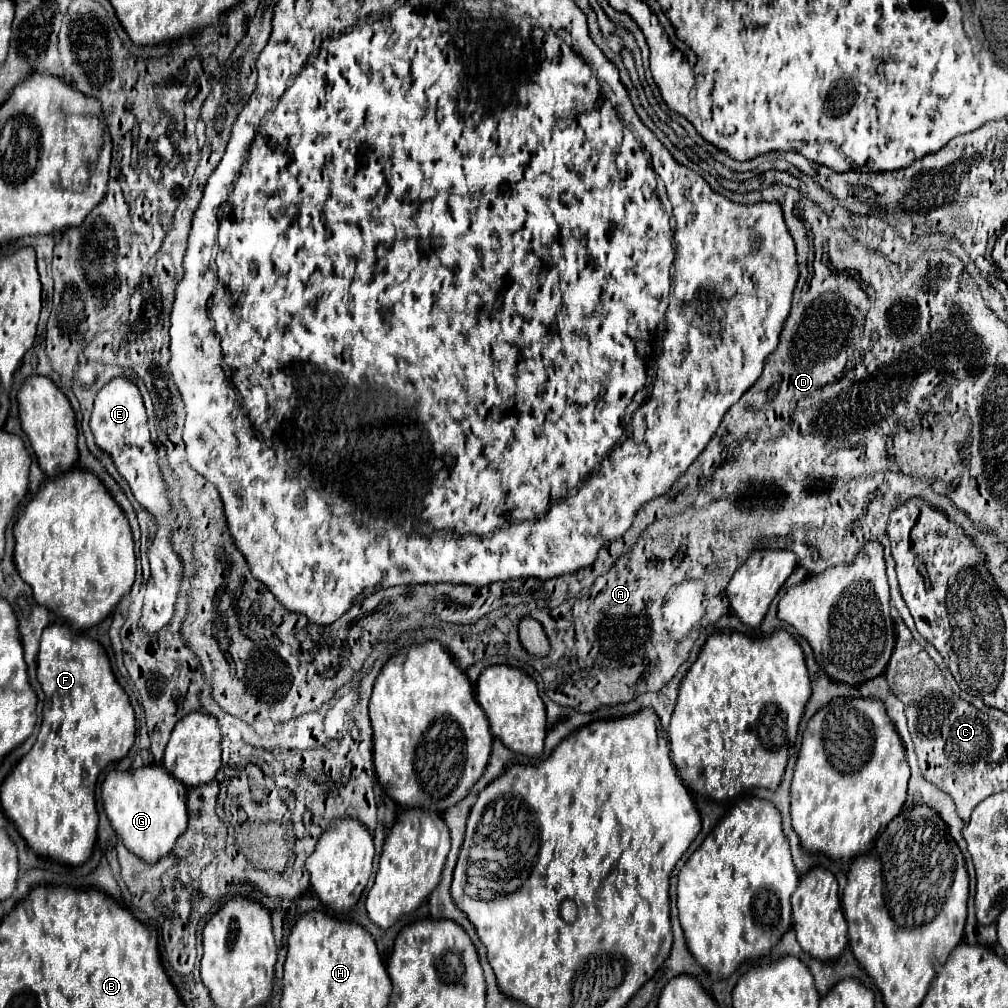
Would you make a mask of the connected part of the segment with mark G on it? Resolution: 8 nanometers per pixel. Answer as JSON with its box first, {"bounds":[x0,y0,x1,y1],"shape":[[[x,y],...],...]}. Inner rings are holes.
{"bounds":[101,765,187,863],"shape":[[[147,765],[131,771],[111,771],[101,785],[103,807],[111,827],[125,847],[145,863],[165,857],[177,837],[187,829],[187,789],[161,765]]]}

